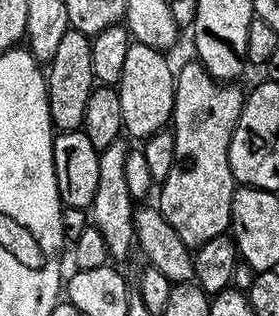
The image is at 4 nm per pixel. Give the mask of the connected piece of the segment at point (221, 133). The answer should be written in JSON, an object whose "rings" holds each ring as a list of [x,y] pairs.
{"rings":[[[191,60],[175,74],[173,87],[173,116],[171,129],[175,140],[175,164],[165,182],[160,183],[161,202],[159,209],[167,222],[175,228],[183,244],[190,248],[201,247],[213,237],[226,233],[231,220],[231,200],[235,183],[229,163],[229,141],[233,135],[233,125],[245,102],[245,94],[239,85],[228,81],[217,81],[204,69],[200,62]]]}

